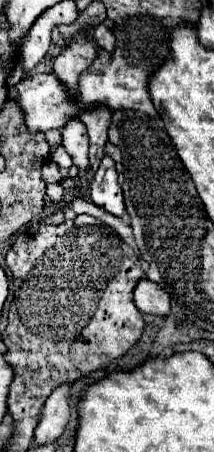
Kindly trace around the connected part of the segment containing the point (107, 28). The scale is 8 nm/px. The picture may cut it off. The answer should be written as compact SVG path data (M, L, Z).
M106 19L93 28L93 38L95 38L95 42L97 42L103 50L107 50L109 54L113 54L113 50L115 50L114 25L111 20Z

